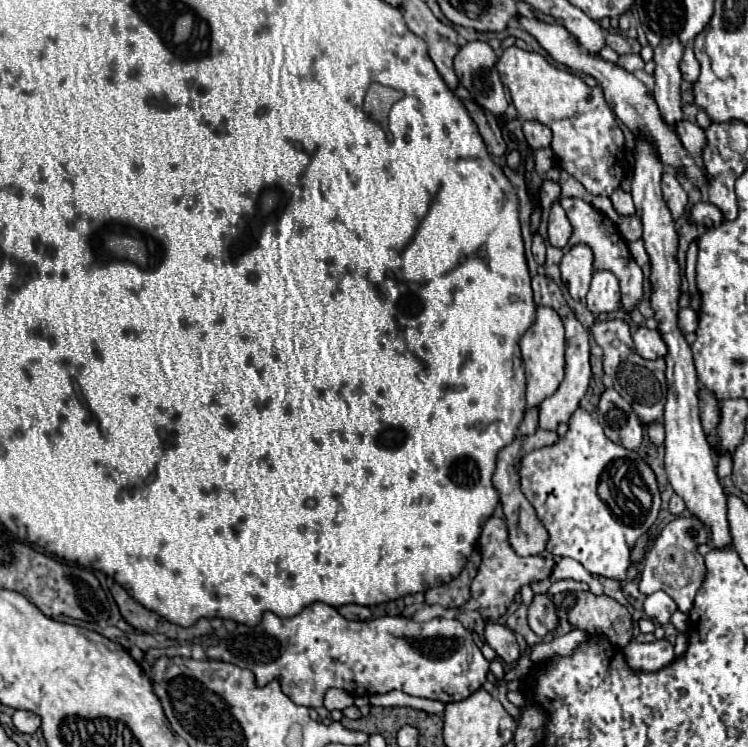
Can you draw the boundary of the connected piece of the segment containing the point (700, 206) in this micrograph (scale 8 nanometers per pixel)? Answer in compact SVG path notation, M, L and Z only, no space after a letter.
M700 201L700 203L696 203L696 205L690 209L688 219L690 219L690 223L696 223L696 225L716 227L716 225L722 223L722 213L720 213L712 203Z

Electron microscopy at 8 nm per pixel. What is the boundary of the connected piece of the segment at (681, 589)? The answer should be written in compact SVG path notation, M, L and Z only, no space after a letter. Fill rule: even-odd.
M678 515L672 519L656 537L654 545L650 547L646 559L644 559L644 569L640 577L640 591L644 595L650 595L654 591L666 591L674 601L678 601L678 609L682 613L688 613L694 603L694 595L700 589L704 577L706 577L706 567L704 567L704 557L698 553L698 545L708 543L712 537L710 529L702 529L702 523L696 517L684 517ZM694 527L698 531L696 539L690 539L688 529Z

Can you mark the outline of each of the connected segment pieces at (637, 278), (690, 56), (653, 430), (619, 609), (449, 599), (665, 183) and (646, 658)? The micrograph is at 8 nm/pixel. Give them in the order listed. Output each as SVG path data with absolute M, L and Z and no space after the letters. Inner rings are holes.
M544 179L542 183L542 191L540 191L540 205L544 209L542 213L542 223L538 227L538 233L542 235L542 239L546 241L546 247L548 247L548 255L546 255L546 265L552 265L552 263L560 263L560 259L564 257L564 253L568 253L574 245L588 245L594 253L594 269L606 269L606 271L612 271L618 281L620 281L620 289L622 289L622 307L624 309L632 309L638 305L638 301L642 299L642 281L644 281L644 275L642 275L642 269L636 265L636 261L632 259L630 251L628 251L628 245L626 241L622 239L618 227L600 211L596 211L592 205L588 205L586 201L582 199L568 199L568 197L562 197L560 195L560 183L556 181L550 181L550 179ZM554 203L560 203L562 209L566 211L566 217L568 221L572 223L572 237L568 241L568 245L564 249L556 249L548 243L548 233L546 233L546 227L548 227L548 213L552 209Z
M688 45L688 47L686 47L686 51L684 51L682 63L680 63L680 71L682 71L682 79L684 79L684 81L690 81L690 83L694 83L694 81L698 79L700 65L698 65L698 59L694 57L692 45Z
M658 421L648 423L646 431L648 431L648 437L652 439L654 445L662 445L662 441L664 441L664 427L662 427L662 423L658 423Z
M578 591L576 595L578 601L568 613L574 629L602 633L618 647L626 647L632 641L634 621L624 605L608 595L594 595L590 591Z
M460 575L446 585L426 591L426 603L438 603L444 607L460 607L470 599L470 577Z
M664 173L662 175L662 191L664 191L664 201L668 205L668 209L672 211L672 217L678 219L688 203L688 193L684 191L682 183L678 181L678 177L674 173Z
M656 639L652 643L632 641L624 653L628 665L638 671L658 671L674 661L674 645L668 639Z

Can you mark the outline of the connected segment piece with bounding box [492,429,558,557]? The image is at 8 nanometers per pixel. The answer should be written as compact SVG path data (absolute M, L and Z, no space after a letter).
M538 429L534 435L518 435L510 445L506 445L500 453L498 453L498 461L496 461L496 473L494 473L494 487L500 495L500 503L504 507L504 517L506 517L506 525L508 525L508 541L512 545L512 549L520 555L520 557L528 557L528 555L540 555L544 553L544 545L546 545L546 529L544 525L538 521L532 505L526 501L526 497L522 495L520 491L520 485L518 485L518 475L516 475L516 465L518 461L538 449L538 447L546 447L546 445L552 445L554 441L558 441L558 435L554 431L542 431Z

